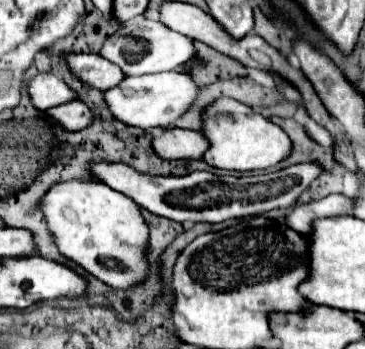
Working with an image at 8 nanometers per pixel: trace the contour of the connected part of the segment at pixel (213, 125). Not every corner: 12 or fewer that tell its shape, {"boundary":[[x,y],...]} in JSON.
{"boundary":[[219,98],[203,116],[203,162],[265,170],[291,154],[287,134]]}

